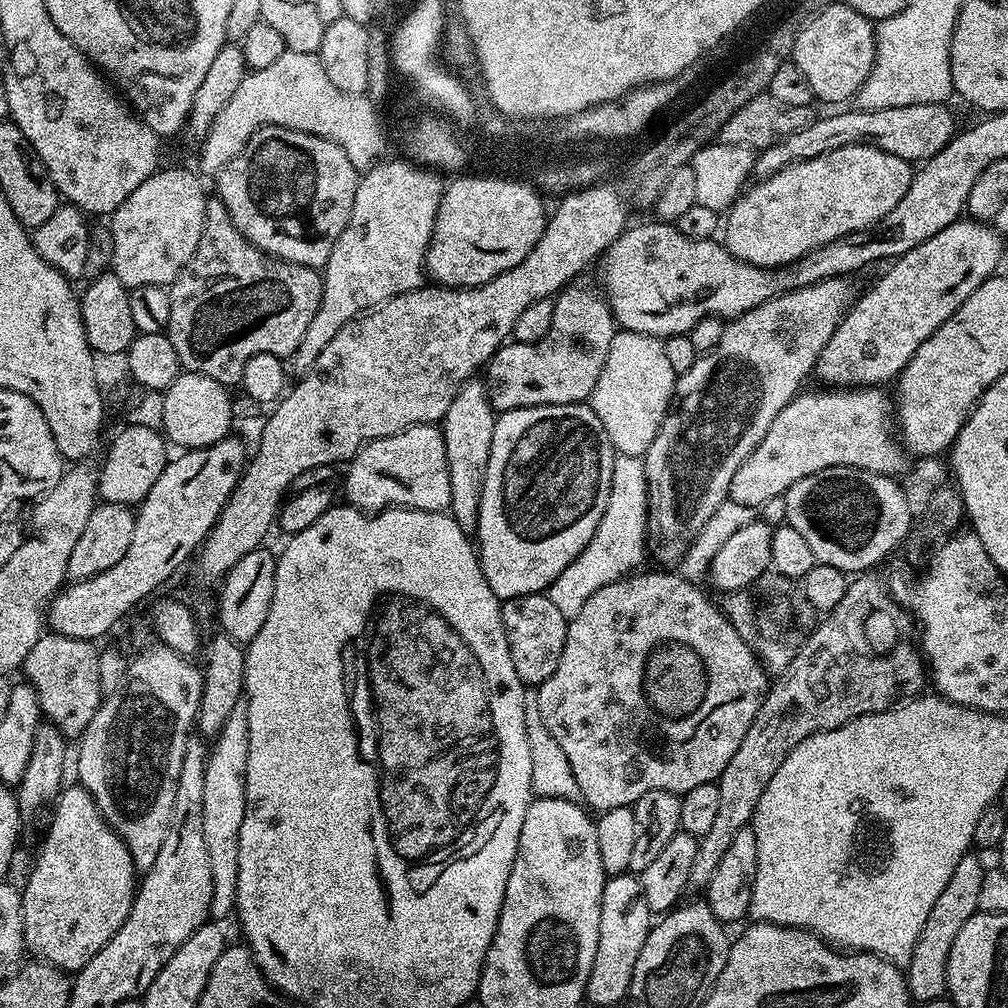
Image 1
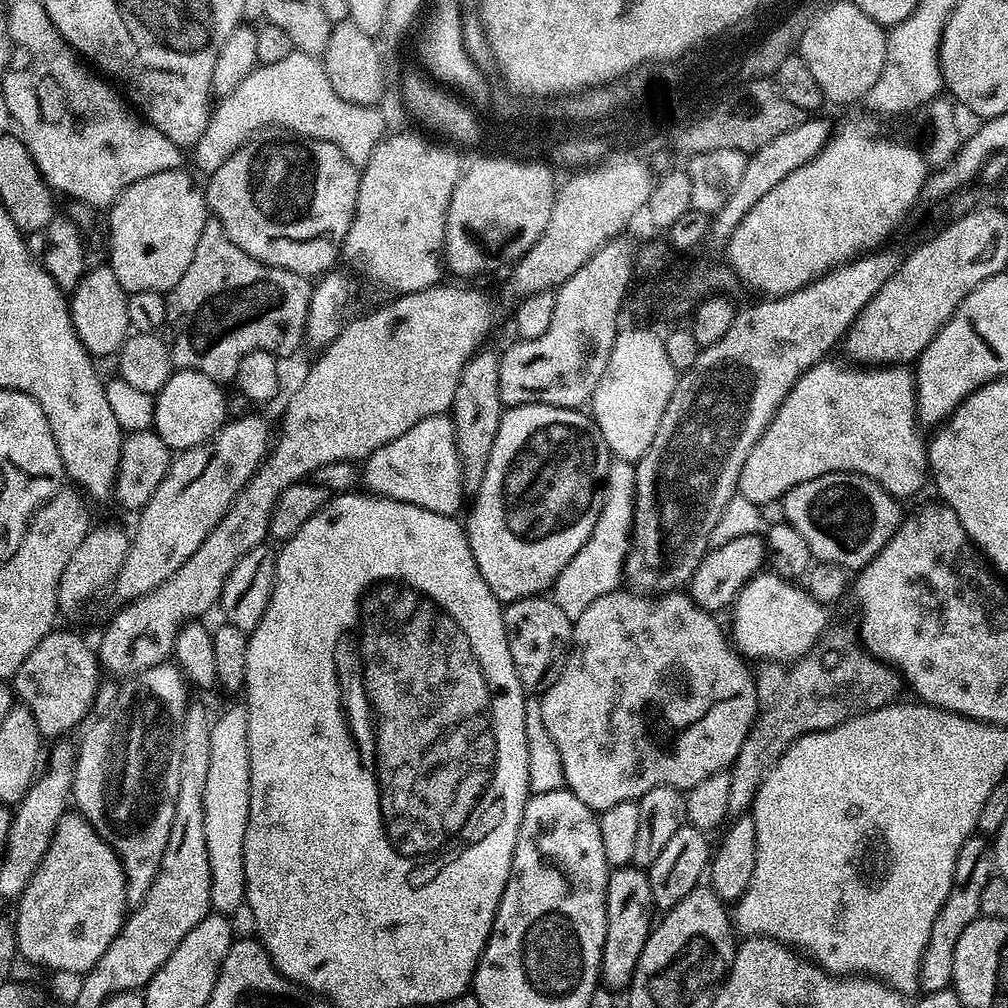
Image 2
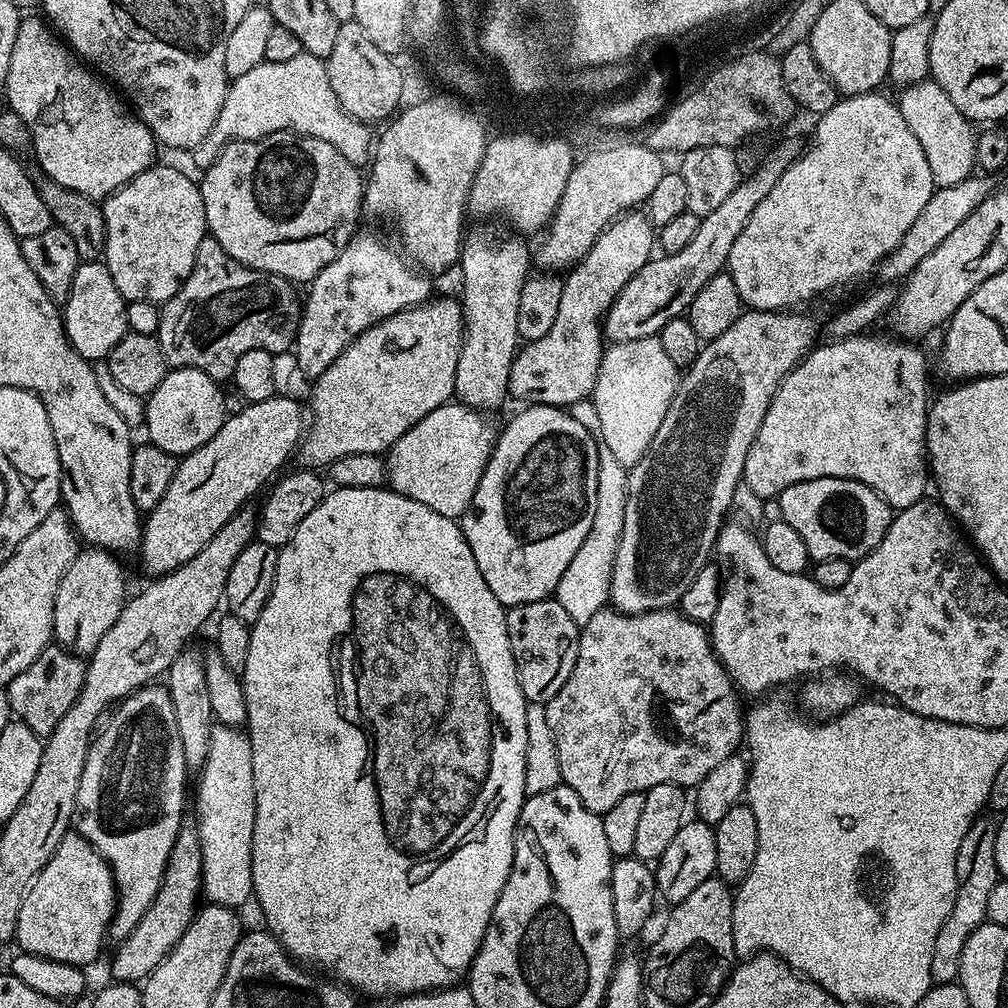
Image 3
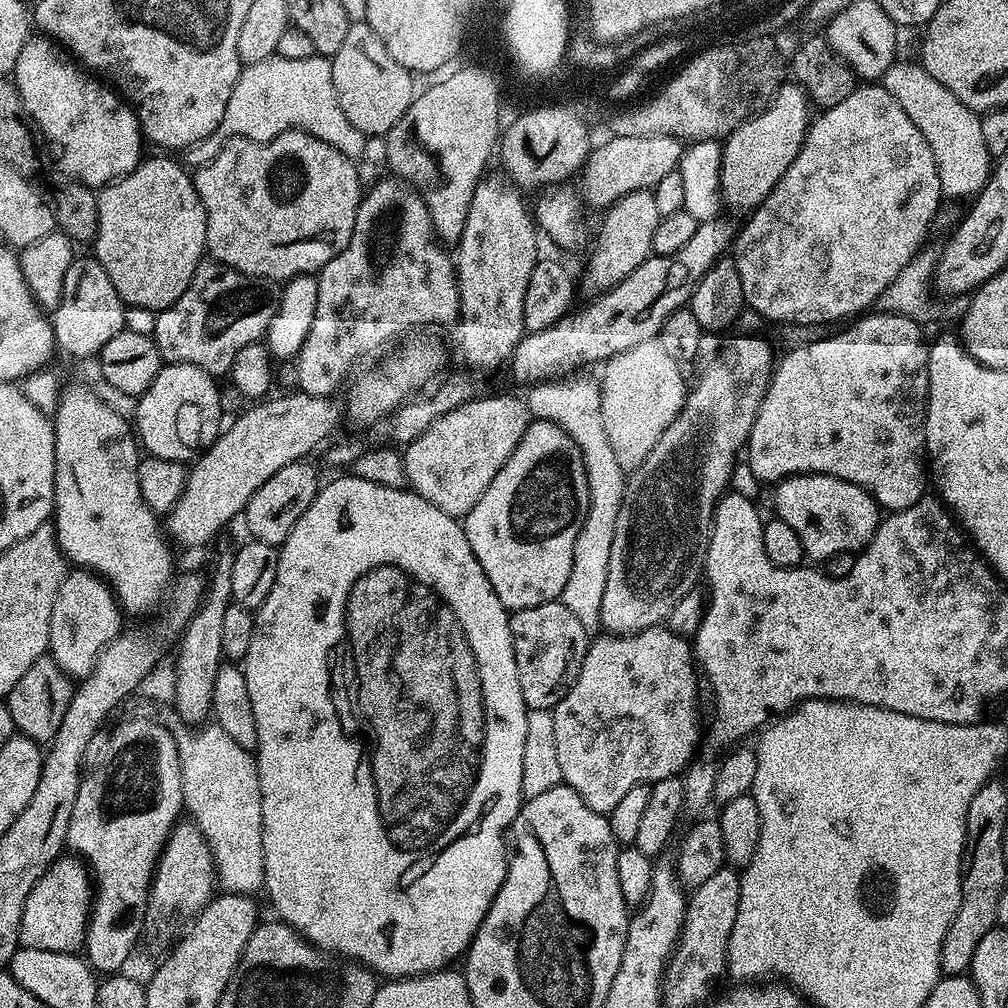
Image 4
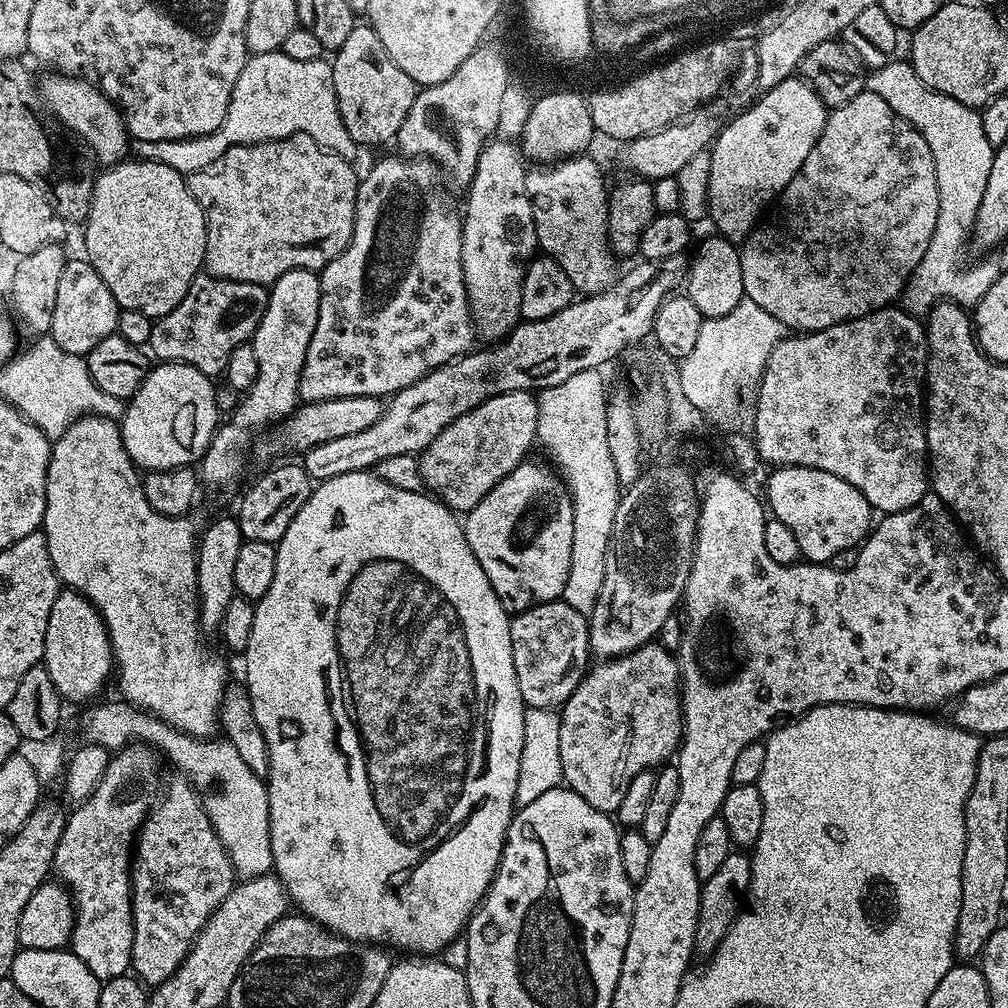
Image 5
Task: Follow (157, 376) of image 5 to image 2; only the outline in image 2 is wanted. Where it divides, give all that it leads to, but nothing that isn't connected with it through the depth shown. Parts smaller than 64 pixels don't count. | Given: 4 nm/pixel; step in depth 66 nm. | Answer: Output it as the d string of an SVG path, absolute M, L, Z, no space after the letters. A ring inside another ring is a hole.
M189 368L173 371L172 377L155 393L156 422L154 430L173 450L183 450L198 446L210 439L221 424L225 423L224 391L215 380L206 378L206 374Z

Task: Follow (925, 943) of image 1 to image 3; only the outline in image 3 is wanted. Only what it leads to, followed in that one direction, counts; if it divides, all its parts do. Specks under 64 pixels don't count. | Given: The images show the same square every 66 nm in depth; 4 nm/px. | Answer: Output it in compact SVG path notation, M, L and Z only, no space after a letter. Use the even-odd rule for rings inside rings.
M988 814L977 816L970 830L966 830L966 838L962 838L962 846L958 846L954 906L942 922L942 930L938 930L938 938L934 938L934 958L930 958L930 974L936 984L950 984L959 977L962 949L966 946L966 938L970 938L970 934L974 934L977 926L985 923L988 918L986 902L989 901L990 890L994 890L998 879L994 858L994 842L998 824L991 818L993 819Z

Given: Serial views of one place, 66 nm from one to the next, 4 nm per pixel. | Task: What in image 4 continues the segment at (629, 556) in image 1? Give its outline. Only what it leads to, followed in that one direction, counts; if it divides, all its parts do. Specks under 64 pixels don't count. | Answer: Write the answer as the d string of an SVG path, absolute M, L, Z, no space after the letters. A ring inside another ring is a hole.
M595 379L592 380L570 380L566 384L558 384L560 382L541 382L531 385L527 389L526 403L528 411L533 417L542 420L553 420L562 430L566 430L566 434L570 434L570 438L574 438L574 442L582 450L582 458L586 466L586 478L588 479L588 489L590 490L590 506L586 514L586 522L582 522L582 530L578 530L578 538L574 542L574 562L570 566L570 578L566 578L566 586L562 590L559 603L566 606L566 610L570 610L570 614L574 614L574 618L578 618L578 622L582 622L582 626L592 630L599 625L600 611L602 610L602 594L606 590L606 570L610 566L610 542L614 542L614 526L618 522L618 510L622 506L622 498L624 497L624 486L626 483L626 474L622 470L622 466L618 466L618 458L614 458L614 450L610 447L610 438L606 438L606 426L602 426L602 402L600 401L600 385Z

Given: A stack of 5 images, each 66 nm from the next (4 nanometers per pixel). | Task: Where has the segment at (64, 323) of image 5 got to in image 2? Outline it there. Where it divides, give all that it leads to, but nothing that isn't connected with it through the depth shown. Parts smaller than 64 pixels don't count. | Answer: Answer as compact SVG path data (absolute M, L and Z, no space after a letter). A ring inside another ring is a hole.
M110 266L88 268L78 286L71 289L70 307L74 330L82 346L86 346L93 358L115 357L128 339L131 329L130 317L127 314L128 297L129 293L124 291L118 278L114 278L114 270Z

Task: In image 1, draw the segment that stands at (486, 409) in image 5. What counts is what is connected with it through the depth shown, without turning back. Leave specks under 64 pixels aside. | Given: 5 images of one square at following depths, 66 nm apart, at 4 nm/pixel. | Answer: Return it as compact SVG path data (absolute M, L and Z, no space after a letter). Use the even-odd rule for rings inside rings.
M415 424L398 434L372 440L347 461L344 496L349 505L369 514L386 508L444 512L450 502L450 470L444 433L436 424Z

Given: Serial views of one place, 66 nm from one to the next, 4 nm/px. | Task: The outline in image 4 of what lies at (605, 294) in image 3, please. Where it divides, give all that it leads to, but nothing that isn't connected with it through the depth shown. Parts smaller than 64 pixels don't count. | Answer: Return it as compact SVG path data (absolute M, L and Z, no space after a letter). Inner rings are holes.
M651 191L631 192L626 194L622 199L615 200L613 204L603 213L604 221L600 224L600 229L594 232L594 243L591 245L592 253L588 256L588 265L584 268L584 284L582 280L582 288L591 294L599 294L607 292L608 289L614 287L618 282L622 282L622 278L626 278L626 274L634 274L634 270L638 270L638 266L642 266L642 262L652 255L652 243L654 242L654 229L658 227L660 215L658 214L658 206L654 202Z

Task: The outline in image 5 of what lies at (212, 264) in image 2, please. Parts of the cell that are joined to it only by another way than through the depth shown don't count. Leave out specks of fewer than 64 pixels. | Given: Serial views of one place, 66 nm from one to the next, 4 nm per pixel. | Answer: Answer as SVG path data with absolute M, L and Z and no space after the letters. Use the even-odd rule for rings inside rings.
M207 274L195 276L190 290L186 290L186 298L170 314L153 323L147 347L150 352L152 348L151 355L156 355L157 361L189 364L210 378L219 377L230 362L230 354L253 339L267 308L268 295L269 289L262 284L223 280Z

